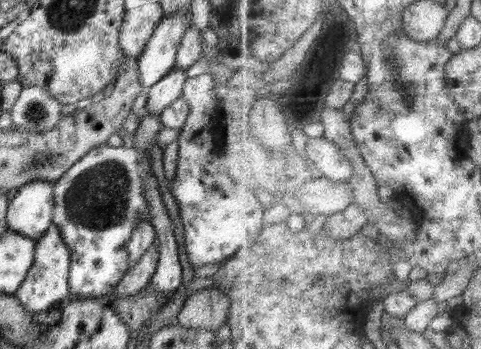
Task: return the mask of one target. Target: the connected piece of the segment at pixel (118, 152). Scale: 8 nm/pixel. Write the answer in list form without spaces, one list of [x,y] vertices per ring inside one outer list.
[[[100,145],[74,163],[54,184],[54,214],[52,223],[62,232],[62,240],[70,249],[68,285],[73,297],[93,298],[105,301],[113,296],[115,287],[129,273],[129,252],[126,243],[130,240],[139,218],[149,218],[148,203],[143,182],[153,174],[150,155],[137,151],[134,146],[111,147]]]

